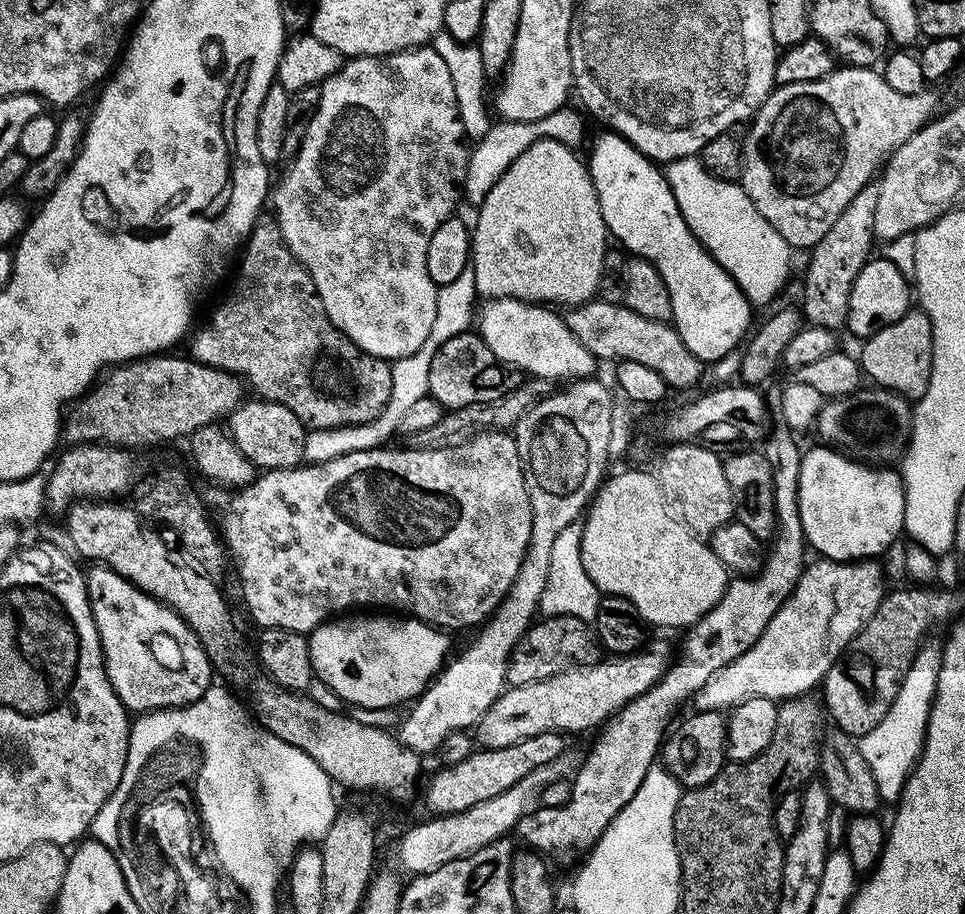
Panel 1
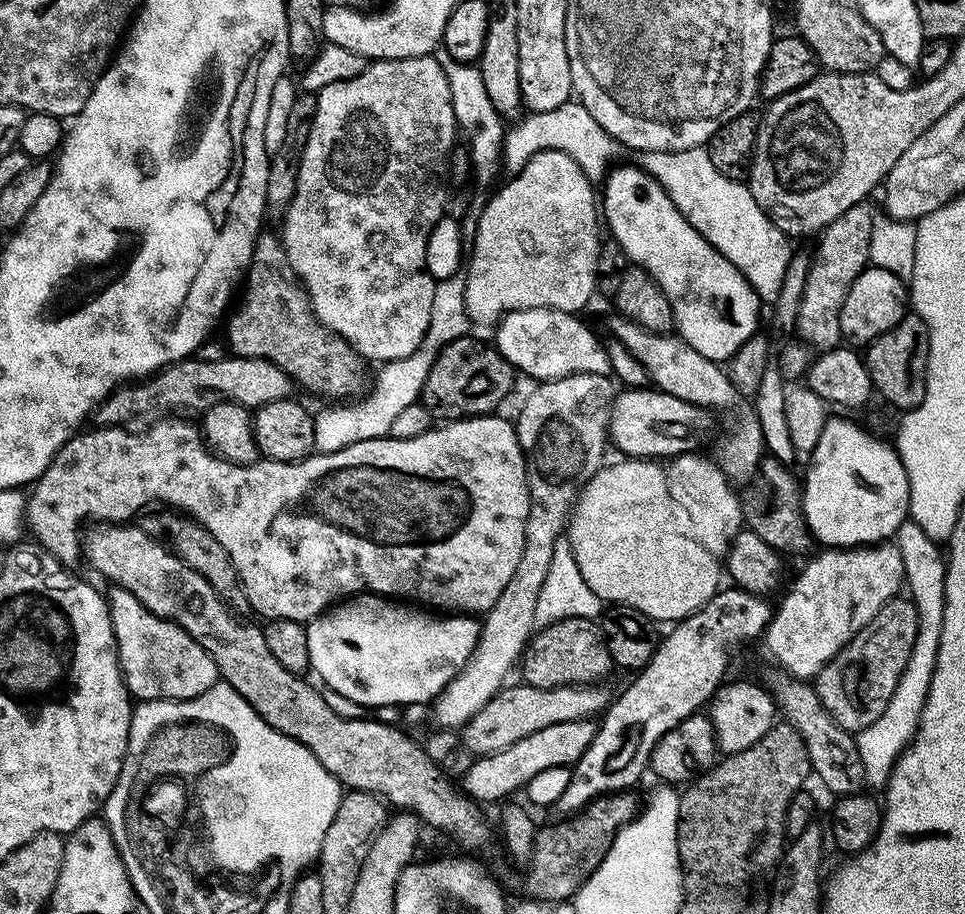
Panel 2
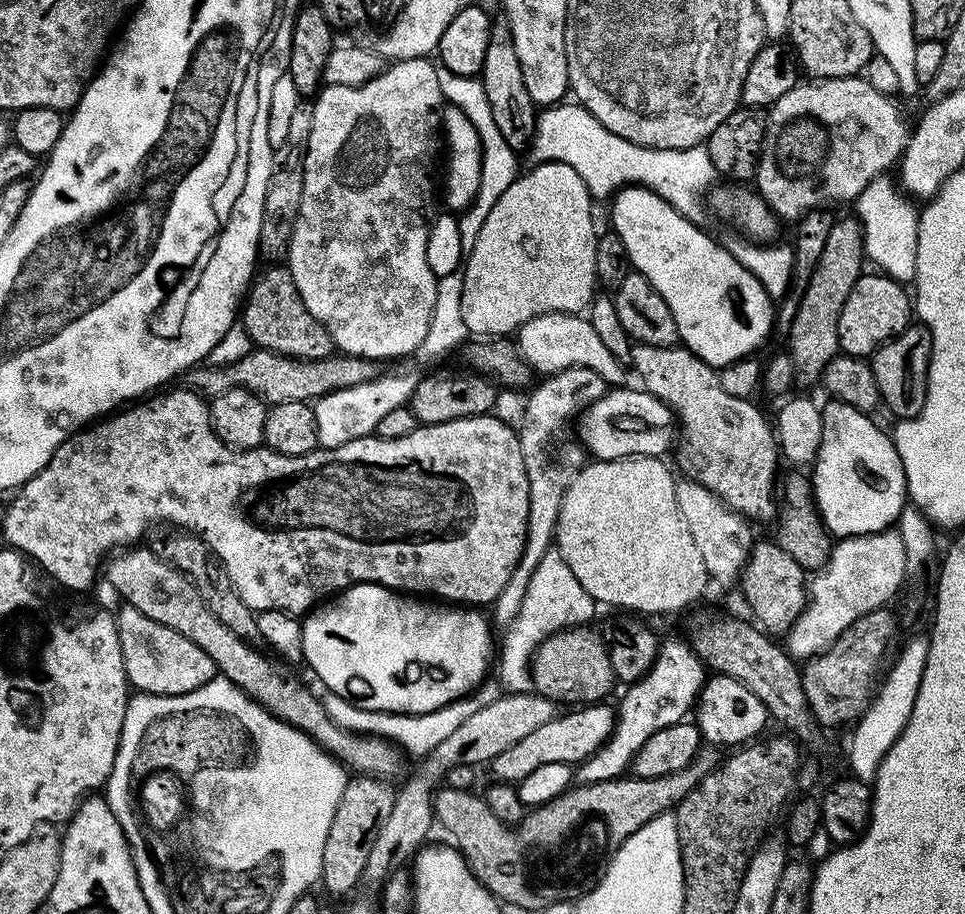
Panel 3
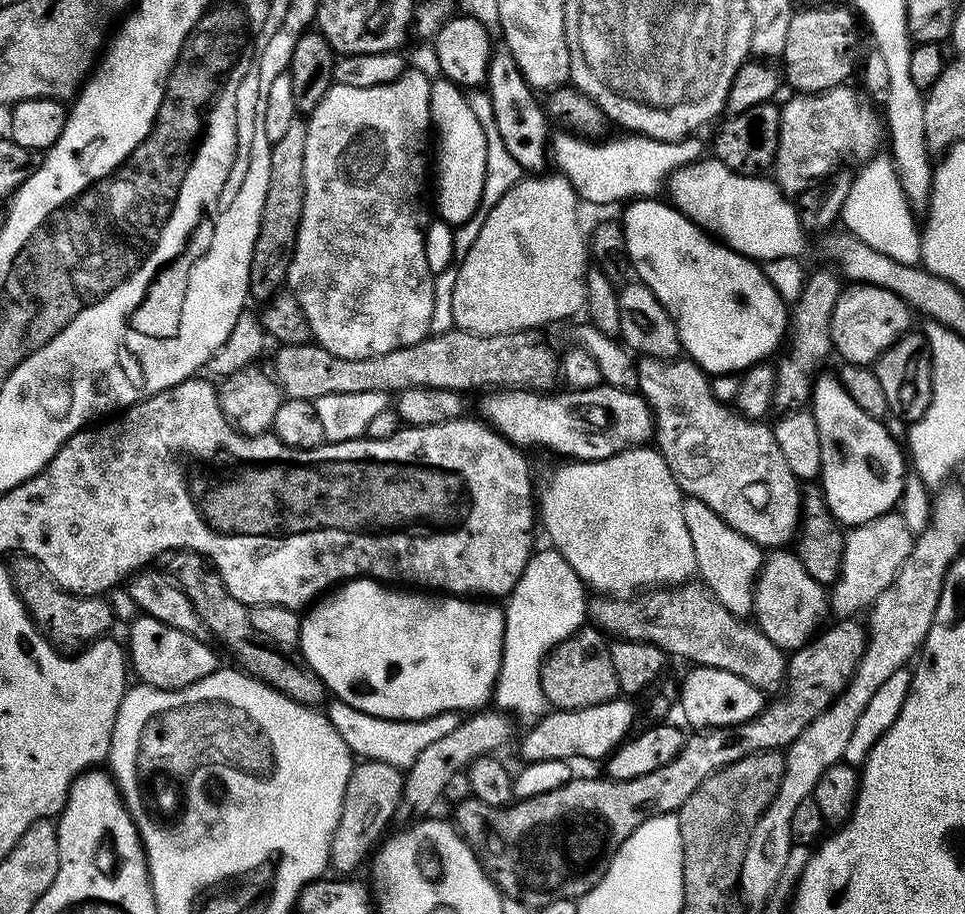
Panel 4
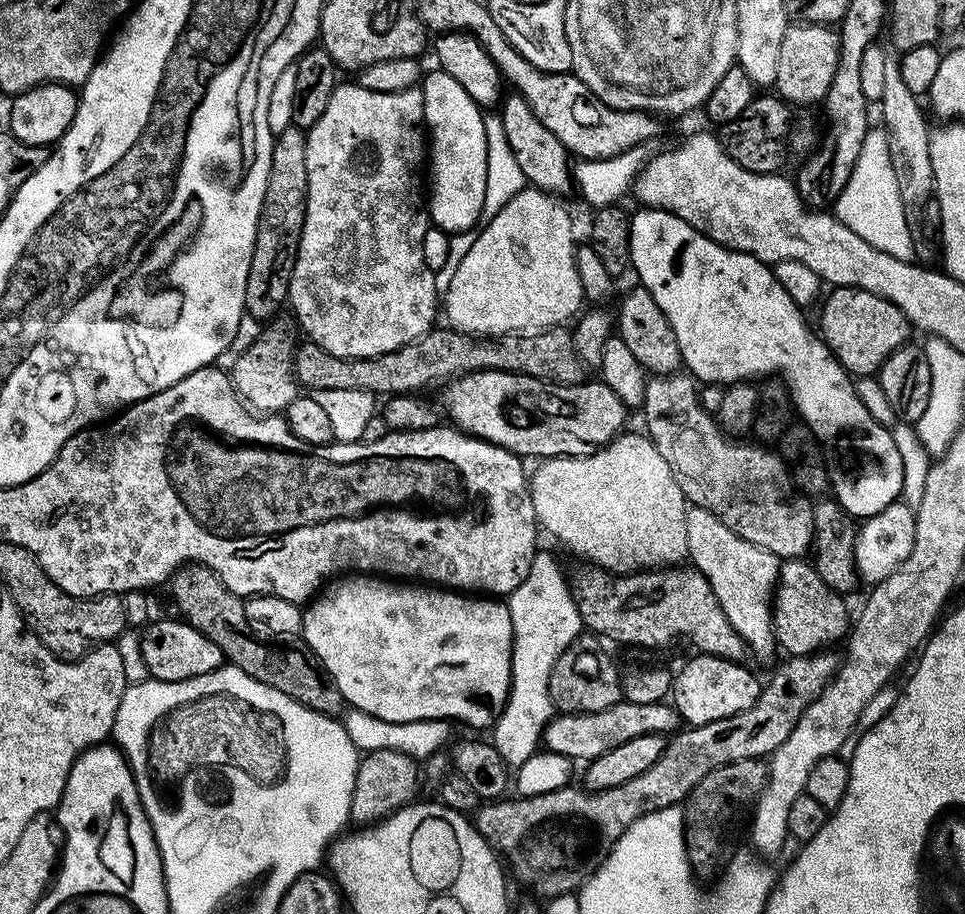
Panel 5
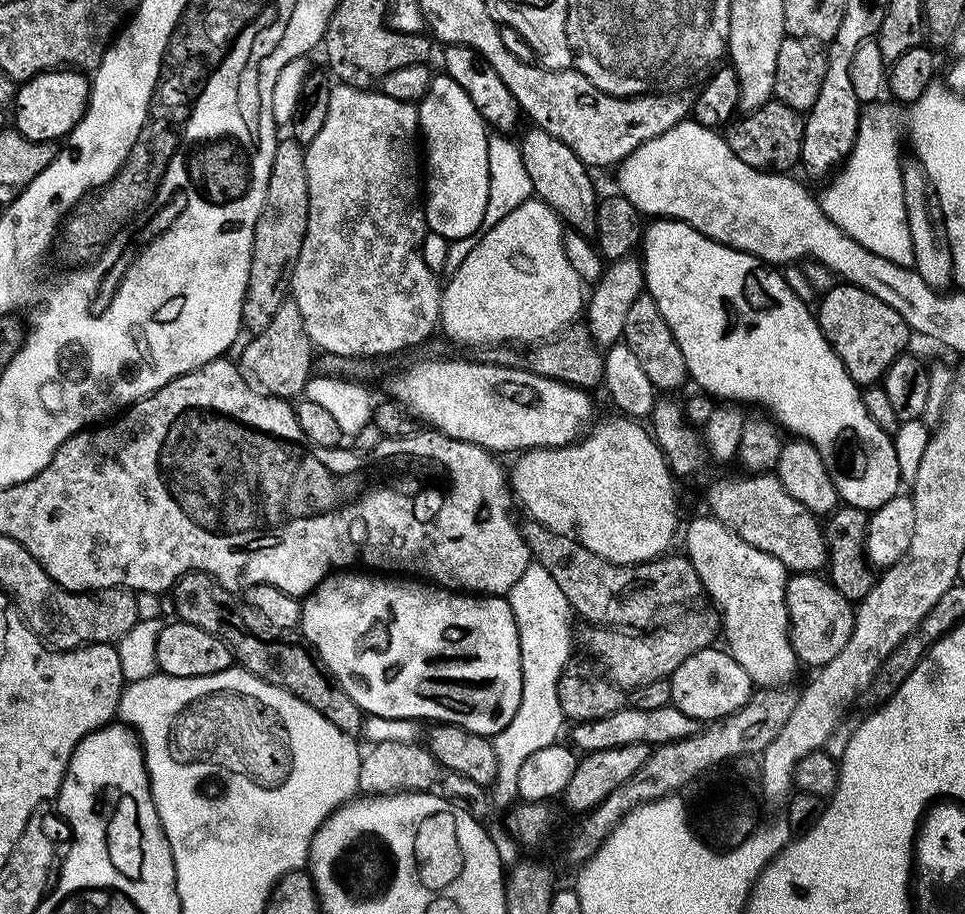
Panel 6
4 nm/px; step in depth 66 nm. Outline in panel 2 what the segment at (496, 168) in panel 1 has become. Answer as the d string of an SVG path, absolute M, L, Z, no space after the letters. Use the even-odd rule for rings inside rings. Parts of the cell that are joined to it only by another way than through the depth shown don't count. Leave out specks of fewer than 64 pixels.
M569 102L554 110L528 112L505 131L502 151L503 171L505 173L508 171L508 174L520 172L522 166L526 166L530 158L534 158L534 154L545 150L558 150L574 158L574 162L578 162L582 174L586 174L588 180L600 182L607 177L613 167L612 159L622 152L622 145L610 134L606 134L606 130L602 130L602 126L594 122L594 118L590 118L586 106L578 102Z

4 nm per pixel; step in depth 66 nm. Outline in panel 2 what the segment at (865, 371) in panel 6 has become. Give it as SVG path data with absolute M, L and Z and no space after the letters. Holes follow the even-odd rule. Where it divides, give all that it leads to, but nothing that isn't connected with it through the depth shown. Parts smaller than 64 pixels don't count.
M869 266L862 274L858 274L858 278L854 278L854 286L850 286L846 302L842 302L840 335L852 346L873 344L878 337L886 334L886 330L898 326L909 308L910 292L902 277L890 274L890 270L885 268Z

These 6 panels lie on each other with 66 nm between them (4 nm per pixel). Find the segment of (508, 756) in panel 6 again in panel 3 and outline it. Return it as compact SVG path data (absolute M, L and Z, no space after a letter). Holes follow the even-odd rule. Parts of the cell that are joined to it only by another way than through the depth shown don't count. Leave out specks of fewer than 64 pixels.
M550 550L538 562L538 570L534 570L534 578L530 578L530 586L526 586L526 598L522 598L522 606L518 606L518 614L503 631L504 641L498 644L498 660L500 656L500 684L505 693L531 692L532 656L536 647L546 638L564 628L575 628L589 623L588 620L598 611L598 605L591 594L578 582L578 578L570 571L570 566L562 558L558 550Z

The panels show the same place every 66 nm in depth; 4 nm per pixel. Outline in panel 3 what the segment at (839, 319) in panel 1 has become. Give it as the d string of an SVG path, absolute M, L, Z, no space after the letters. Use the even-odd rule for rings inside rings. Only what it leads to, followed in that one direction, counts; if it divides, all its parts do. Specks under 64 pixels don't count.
M852 214L845 220L837 219L822 249L822 256L810 275L809 285L798 302L797 314L786 339L786 351L794 362L797 385L812 384L815 380L817 383L823 377L826 366L840 352L838 314L842 314L842 306L846 298L850 298L854 282L858 282L862 275L863 268L860 267L863 264L866 264L864 224Z

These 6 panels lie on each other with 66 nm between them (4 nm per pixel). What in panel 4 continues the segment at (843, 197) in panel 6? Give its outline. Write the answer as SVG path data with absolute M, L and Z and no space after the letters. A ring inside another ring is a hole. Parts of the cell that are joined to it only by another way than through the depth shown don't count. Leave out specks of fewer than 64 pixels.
M877 154L863 165L859 173L855 173L849 194L846 196L842 224L849 233L856 235L866 246L874 246L882 254L890 254L894 262L903 264L916 264L916 247L920 244L920 236L912 224L872 224L872 212L868 209L868 195L871 192L881 192L888 200L901 199L900 186L896 182L896 168L892 165L889 157L884 154Z

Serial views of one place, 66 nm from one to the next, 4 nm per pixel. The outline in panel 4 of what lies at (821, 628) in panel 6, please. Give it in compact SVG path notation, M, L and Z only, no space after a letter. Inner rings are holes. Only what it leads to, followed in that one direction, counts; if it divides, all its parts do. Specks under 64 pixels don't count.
M787 547L777 548L765 555L760 575L756 577L756 587L752 590L751 615L760 632L766 634L774 646L795 650L821 631L825 623L823 620L830 616L830 596L825 585L810 578L810 573L806 566L802 566L795 551Z

